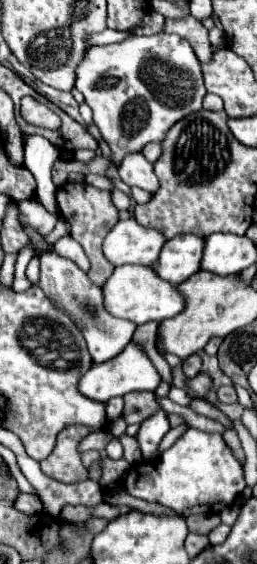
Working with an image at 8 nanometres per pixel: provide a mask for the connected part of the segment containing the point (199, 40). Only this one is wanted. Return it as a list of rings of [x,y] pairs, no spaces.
[[[186,16],[182,20],[168,20],[168,32],[178,34],[184,40],[188,40],[200,62],[208,62],[208,58],[212,58],[212,46],[208,40],[208,30],[196,18]]]

